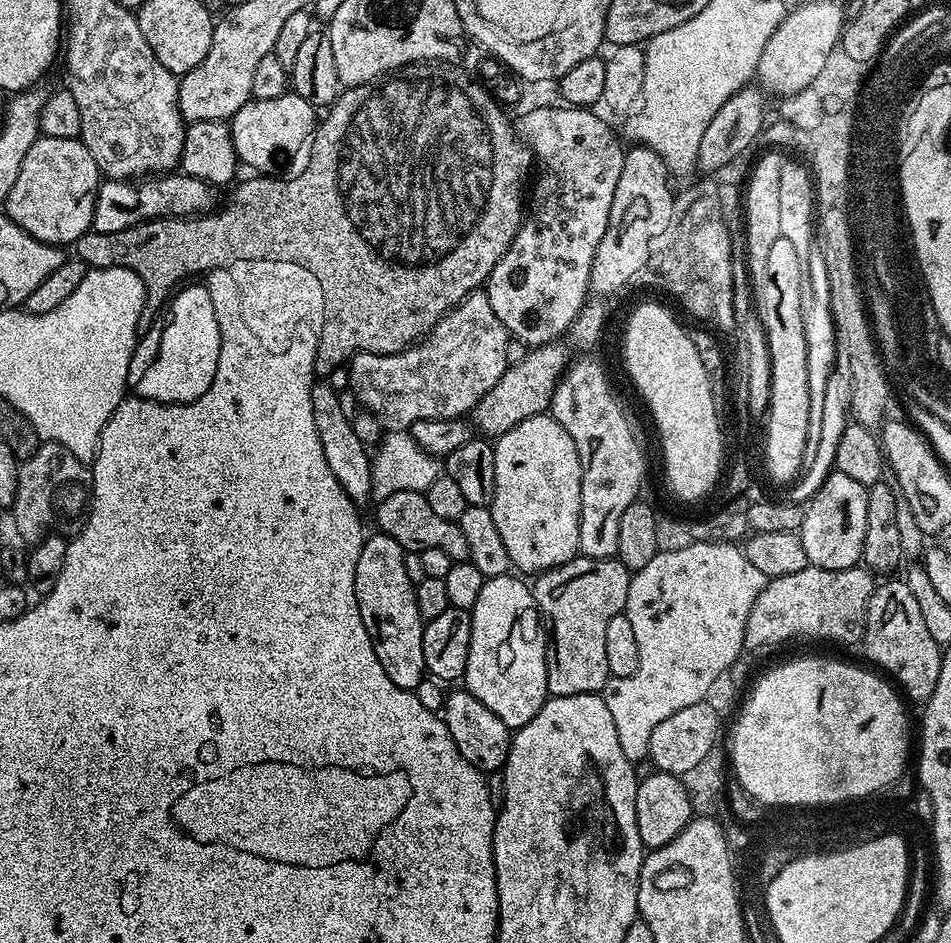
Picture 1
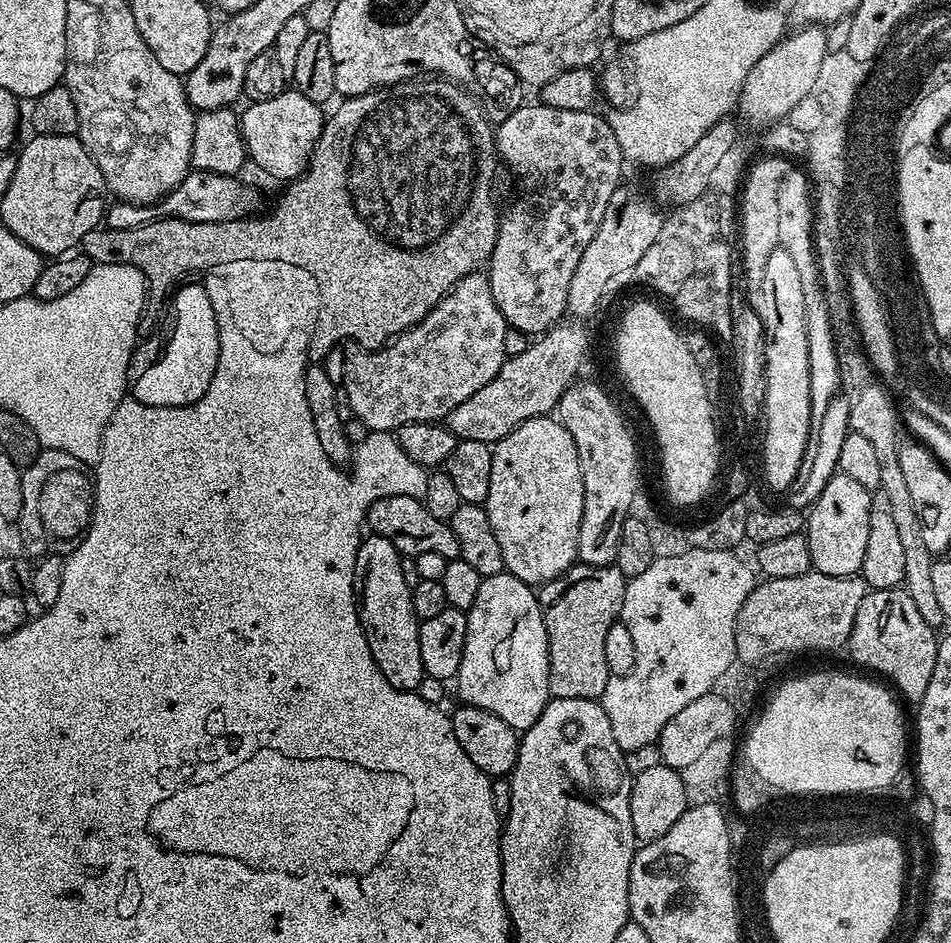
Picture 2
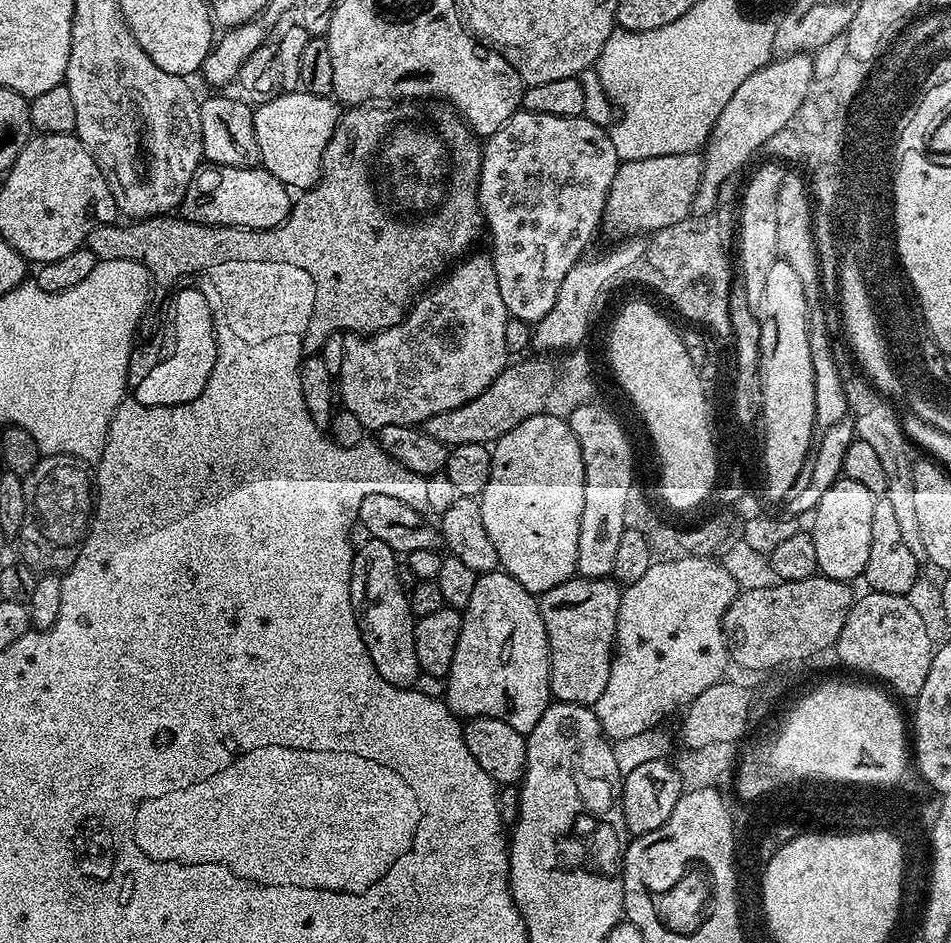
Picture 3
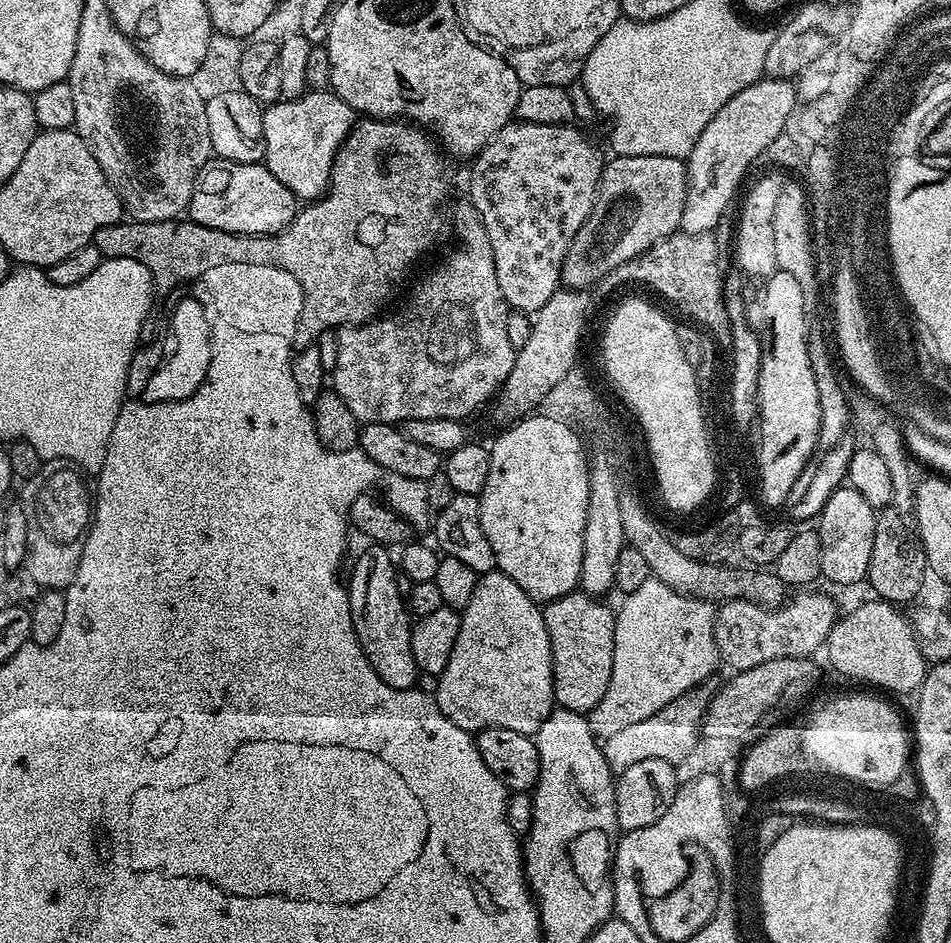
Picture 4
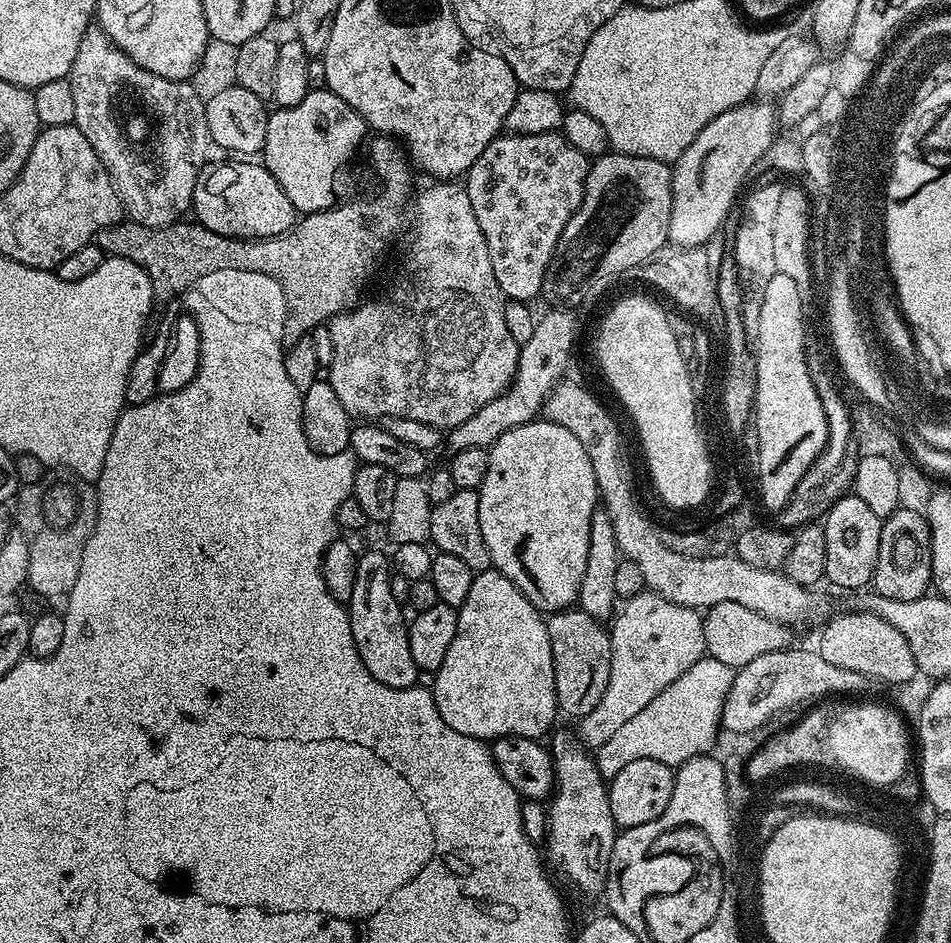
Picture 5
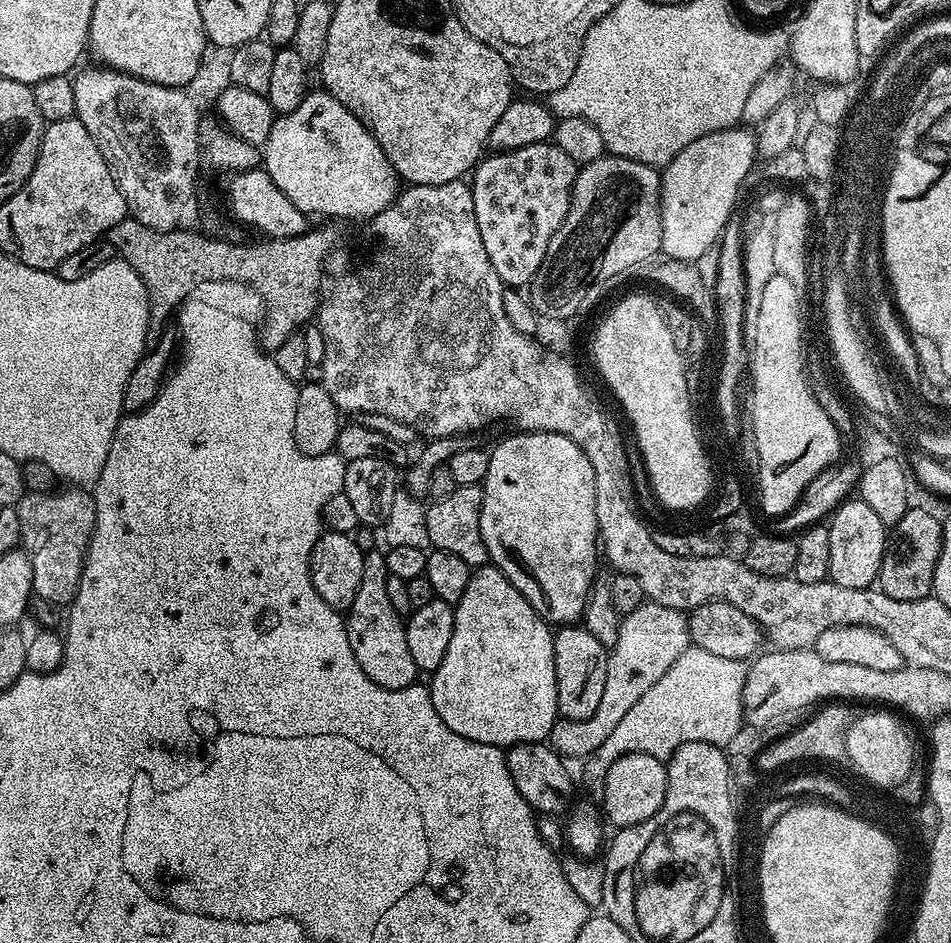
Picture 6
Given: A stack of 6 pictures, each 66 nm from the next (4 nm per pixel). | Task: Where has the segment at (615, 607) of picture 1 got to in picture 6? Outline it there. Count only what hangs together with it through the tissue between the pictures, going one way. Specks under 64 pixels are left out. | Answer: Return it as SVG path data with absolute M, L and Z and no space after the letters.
M564 626L553 635L554 674L558 686L558 713L565 720L585 720L598 710L602 690L606 690L609 649L590 630L582 626Z

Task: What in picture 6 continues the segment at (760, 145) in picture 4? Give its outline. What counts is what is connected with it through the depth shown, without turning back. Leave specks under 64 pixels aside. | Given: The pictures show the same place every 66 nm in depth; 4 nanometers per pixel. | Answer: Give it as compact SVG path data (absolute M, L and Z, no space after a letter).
M744 126L718 128L690 142L690 146L686 146L669 164L664 165L660 178L660 217L662 218L660 251L669 255L672 260L699 261L717 247L726 222L737 211L736 199L740 196L740 183L747 178L752 163L758 160L756 139L757 133Z

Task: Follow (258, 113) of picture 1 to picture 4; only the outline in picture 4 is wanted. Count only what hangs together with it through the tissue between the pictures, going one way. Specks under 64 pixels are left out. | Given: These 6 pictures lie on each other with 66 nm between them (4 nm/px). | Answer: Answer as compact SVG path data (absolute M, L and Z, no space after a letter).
M308 90L297 100L281 99L264 108L264 158L270 174L296 195L297 201L311 202L328 191L332 179L332 157L354 127L352 107L331 90Z

